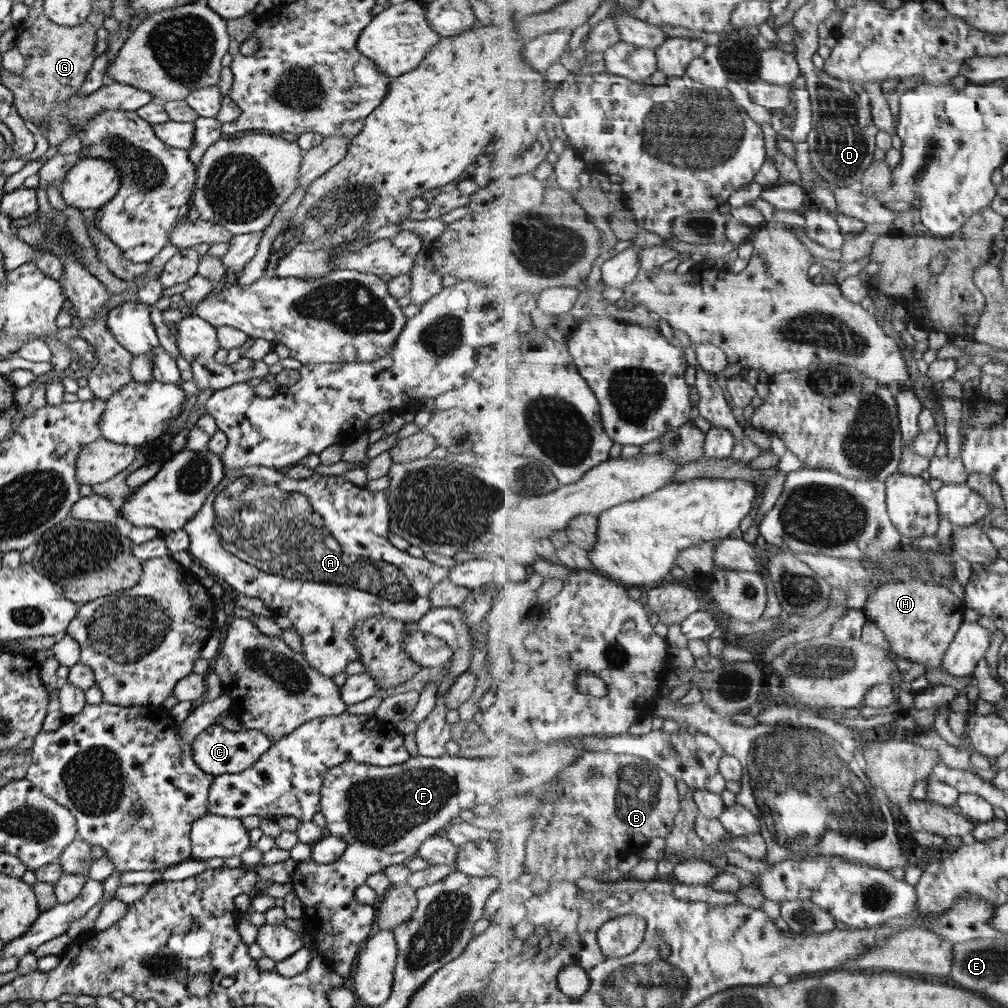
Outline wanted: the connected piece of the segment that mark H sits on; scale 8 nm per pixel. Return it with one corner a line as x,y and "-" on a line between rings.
918,579
885,583
870,596
863,610
870,622
877,625
889,642
894,652
901,657
913,662
922,664
925,668
942,668
942,664
956,637
957,629
955,628
955,620
963,620
965,610
967,610
966,602
963,598
959,598
954,592
951,592
942,584
925,583

